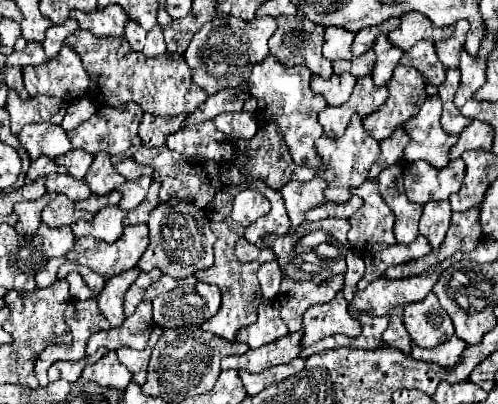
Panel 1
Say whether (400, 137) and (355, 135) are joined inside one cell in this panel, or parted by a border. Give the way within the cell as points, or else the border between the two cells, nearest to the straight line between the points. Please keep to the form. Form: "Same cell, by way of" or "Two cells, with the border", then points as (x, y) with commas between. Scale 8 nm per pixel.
Two cells, with the border (368, 180), (368, 173), (370, 172), (370, 169), (374, 166), (374, 163), (380, 158), (381, 151), (379, 142)

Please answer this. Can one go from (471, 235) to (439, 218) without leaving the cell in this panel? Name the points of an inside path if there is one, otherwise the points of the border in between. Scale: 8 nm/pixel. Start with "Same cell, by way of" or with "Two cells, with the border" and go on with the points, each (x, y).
Two cells, with the border (436, 250), (438, 250), (442, 246), (442, 243), (446, 238), (448, 229), (450, 228), (451, 216), (453, 215), (453, 212)

